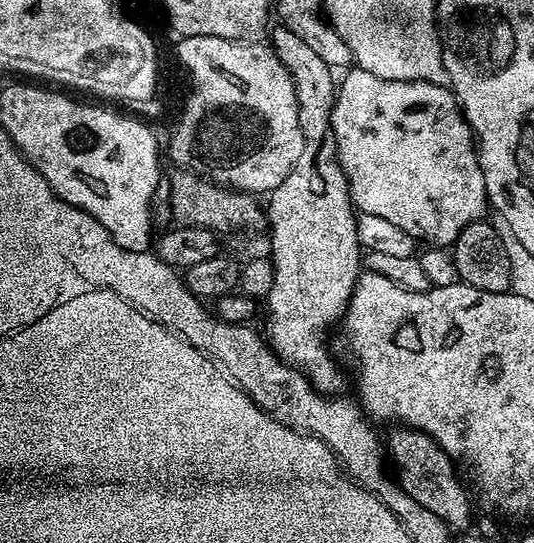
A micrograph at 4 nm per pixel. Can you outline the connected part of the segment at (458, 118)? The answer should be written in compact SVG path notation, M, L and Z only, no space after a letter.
M350 69L341 76L336 87L334 97L334 112L332 113L332 129L336 137L336 149L338 150L338 162L341 163L346 180L350 186L350 200L355 208L361 213L376 213L376 217L384 217L387 221L392 221L404 229L404 233L413 235L415 240L427 239L430 243L435 243L438 247L449 248L456 241L456 237L469 223L479 222L482 215L488 211L488 200L486 198L486 181L482 167L478 163L478 148L470 124L466 121L466 116L462 113L462 106L458 104L458 98L450 90L449 86L441 87L435 83L425 83L424 81L388 81L376 77L367 71Z

